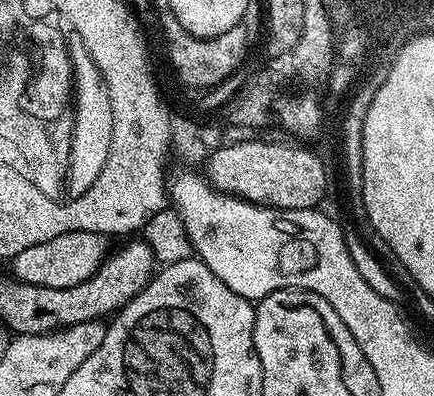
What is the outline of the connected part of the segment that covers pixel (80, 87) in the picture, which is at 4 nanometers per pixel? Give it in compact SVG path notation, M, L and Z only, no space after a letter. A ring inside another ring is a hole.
M68 35L65 41L73 70L74 131L71 134L70 166L67 169L64 190L67 195L77 196L92 188L96 176L100 176L108 160L108 152L112 148L112 128L116 112L115 107L110 103L110 93L106 91L106 81L96 68L82 35ZM94 93L97 98L93 98Z

